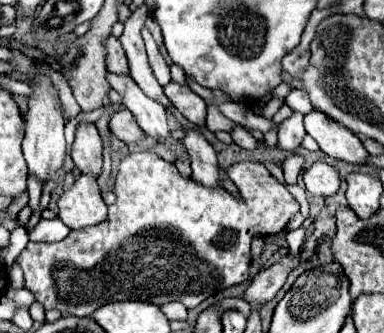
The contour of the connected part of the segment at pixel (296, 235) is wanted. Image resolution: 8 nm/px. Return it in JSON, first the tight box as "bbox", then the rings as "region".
{"bbox":[287,228,305,254],"region":[[[297,228],[297,230],[291,230],[287,232],[287,244],[289,244],[289,252],[291,254],[297,254],[299,252],[299,246],[303,244],[305,240],[305,228]]]}

